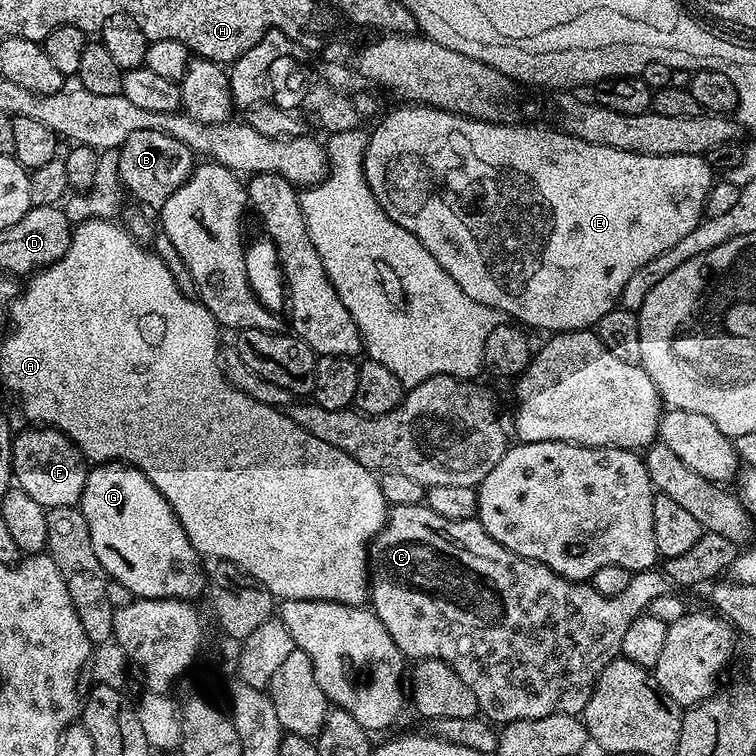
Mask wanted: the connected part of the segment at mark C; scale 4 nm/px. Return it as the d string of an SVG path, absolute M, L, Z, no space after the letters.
M427 503L414 506L391 506L384 527L380 529L380 533L372 539L372 543L368 546L368 567L370 569L370 607L382 622L382 626L386 626L386 630L390 630L390 638L394 638L394 646L398 646L400 655L412 662L417 660L446 662L446 666L450 666L454 670L454 674L458 674L458 678L462 678L462 682L466 682L466 686L470 686L470 690L474 690L474 698L478 702L483 719L496 726L503 726L519 720L546 718L550 714L574 716L583 713L598 674L611 660L620 656L622 638L626 635L630 622L634 622L634 618L645 615L651 600L662 594L673 594L674 592L671 576L660 570L649 570L635 573L630 586L626 586L626 590L622 590L622 594L603 596L601 592L592 587L591 583L570 581L544 564L527 560L506 550L501 544L494 542L494 538L490 538L490 534L486 534L479 519L450 522L450 518L442 518L442 514L434 514L434 510L430 510Z

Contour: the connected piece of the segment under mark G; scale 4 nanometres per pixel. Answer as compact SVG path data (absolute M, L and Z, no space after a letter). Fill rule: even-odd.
M123 462L97 463L89 471L78 507L86 518L86 526L90 526L90 542L94 542L94 554L98 554L102 570L106 570L109 578L122 582L133 597L192 602L197 599L195 596L205 595L206 568L200 553L194 550L190 538L186 538L186 530L182 530L182 522L178 522L170 502L166 502L158 486L154 486L142 470Z

